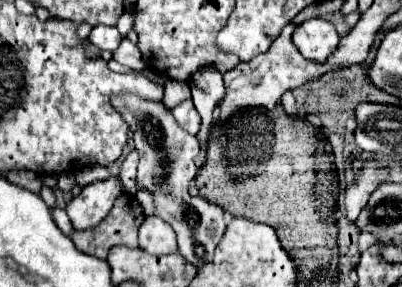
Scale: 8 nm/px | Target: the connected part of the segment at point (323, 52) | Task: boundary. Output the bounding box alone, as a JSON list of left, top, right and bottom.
[292,18,340,64]

